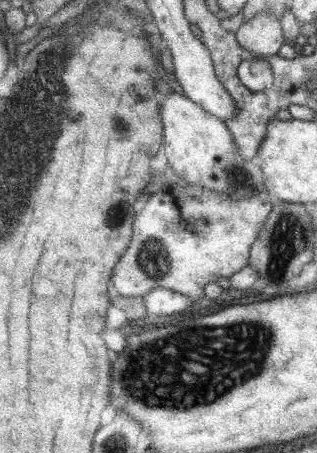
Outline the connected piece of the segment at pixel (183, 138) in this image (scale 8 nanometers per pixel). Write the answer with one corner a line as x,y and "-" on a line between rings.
179,93
167,94
159,105
163,123
163,153
168,167
189,186
198,185
226,193
228,199
239,201
251,197
256,191
264,191
264,175
259,165
243,161
236,150
233,137
223,121
204,111

